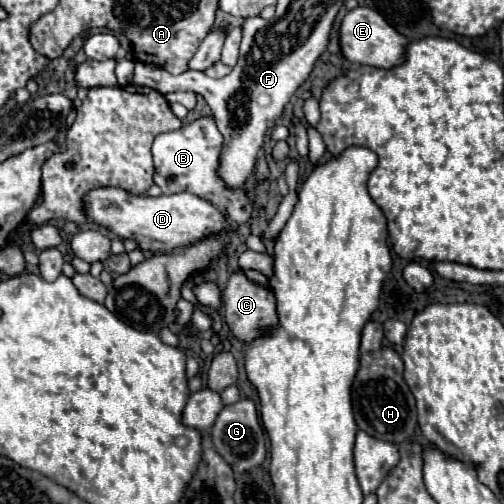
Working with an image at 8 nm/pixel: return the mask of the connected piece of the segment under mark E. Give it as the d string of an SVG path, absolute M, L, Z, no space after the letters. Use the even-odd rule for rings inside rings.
M354 8L346 12L342 24L340 24L340 50L342 56L350 62L374 66L374 68L394 68L402 64L404 58L404 46L406 38L398 34L376 10L372 8Z

